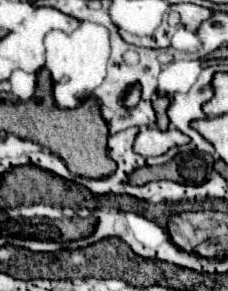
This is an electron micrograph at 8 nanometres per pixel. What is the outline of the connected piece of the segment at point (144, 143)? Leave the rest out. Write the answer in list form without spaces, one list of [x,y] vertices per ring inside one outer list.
[[[170,125],[168,131],[160,131],[158,127],[140,127],[140,133],[134,143],[134,151],[150,157],[150,155],[164,155],[168,149],[176,145],[188,145],[190,137]]]

